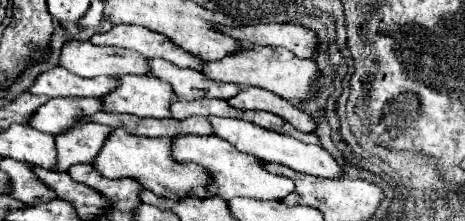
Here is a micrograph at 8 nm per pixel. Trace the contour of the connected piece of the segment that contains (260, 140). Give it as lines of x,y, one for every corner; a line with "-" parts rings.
210,116
208,120
212,122
216,136
228,140
232,146
236,146
236,148
242,150
242,152
254,154
256,158
260,158
260,160
264,160
264,162
278,162
278,164
284,164
284,166
288,166
288,168
292,168
292,170
296,170
296,172
304,172
304,174
320,176
320,178
342,178
342,176
344,176
342,166
334,160
334,156
332,156
328,150
324,150
324,148
320,148
320,146
298,142
298,140
292,138
292,136
278,134
278,132
266,130
266,128
258,128
256,124
244,122
244,120
214,118
214,116

